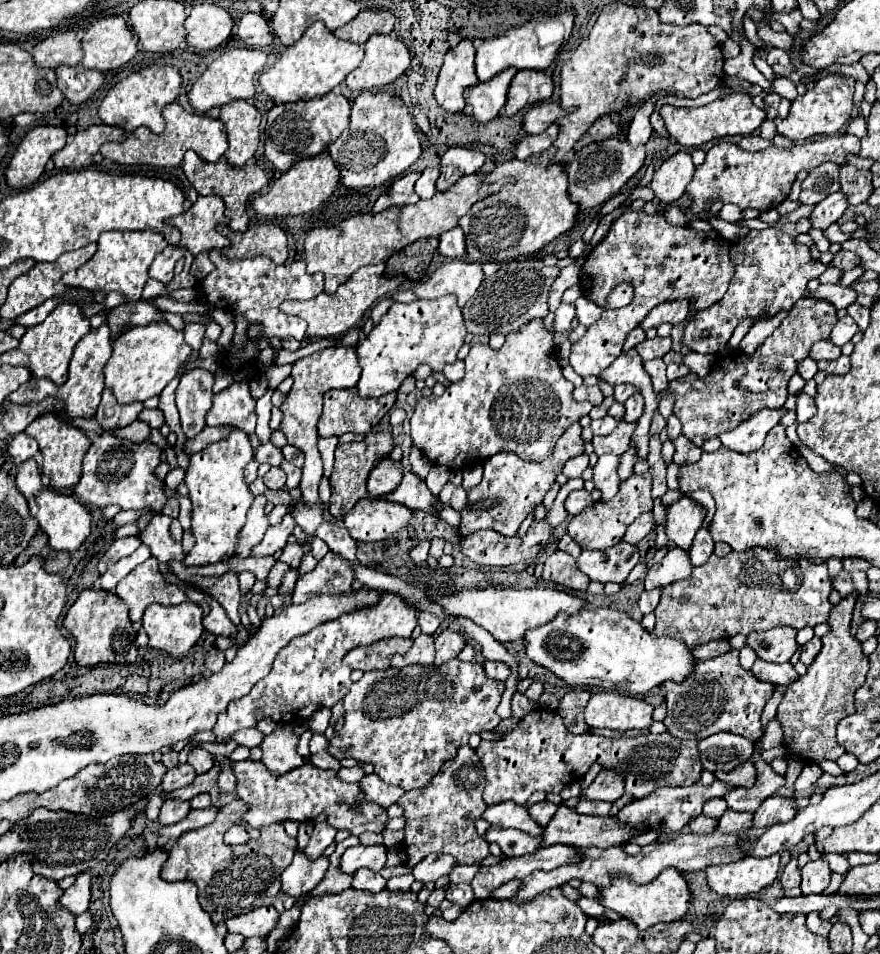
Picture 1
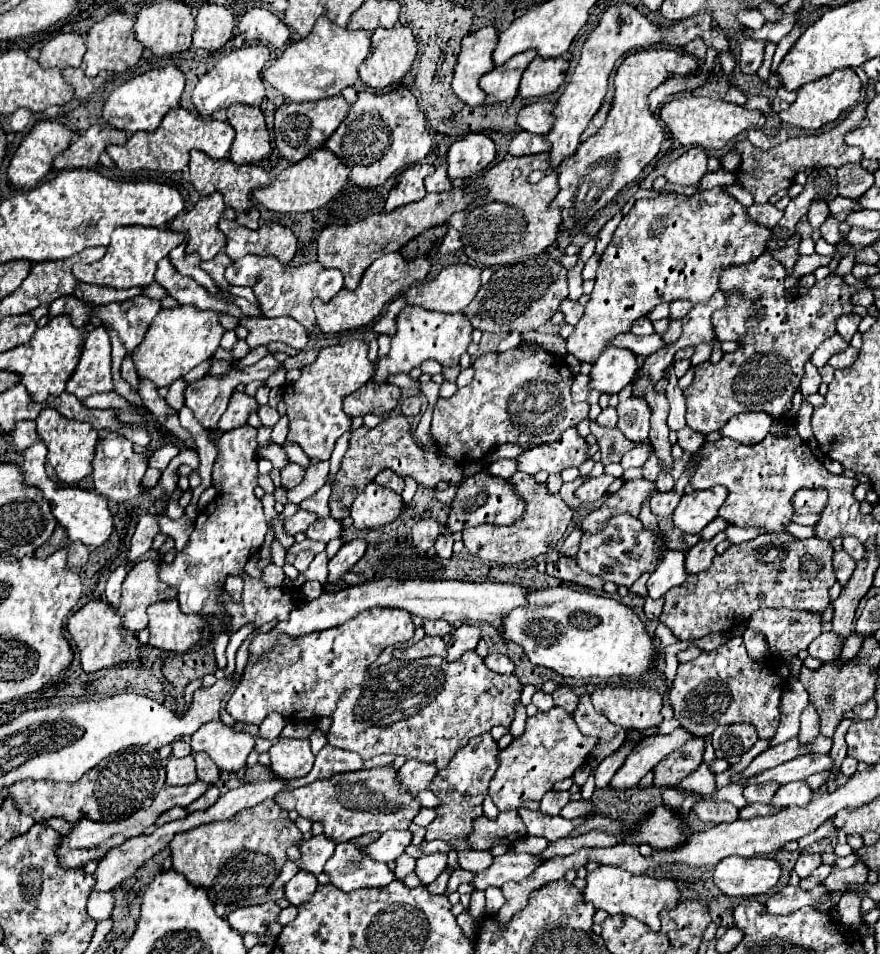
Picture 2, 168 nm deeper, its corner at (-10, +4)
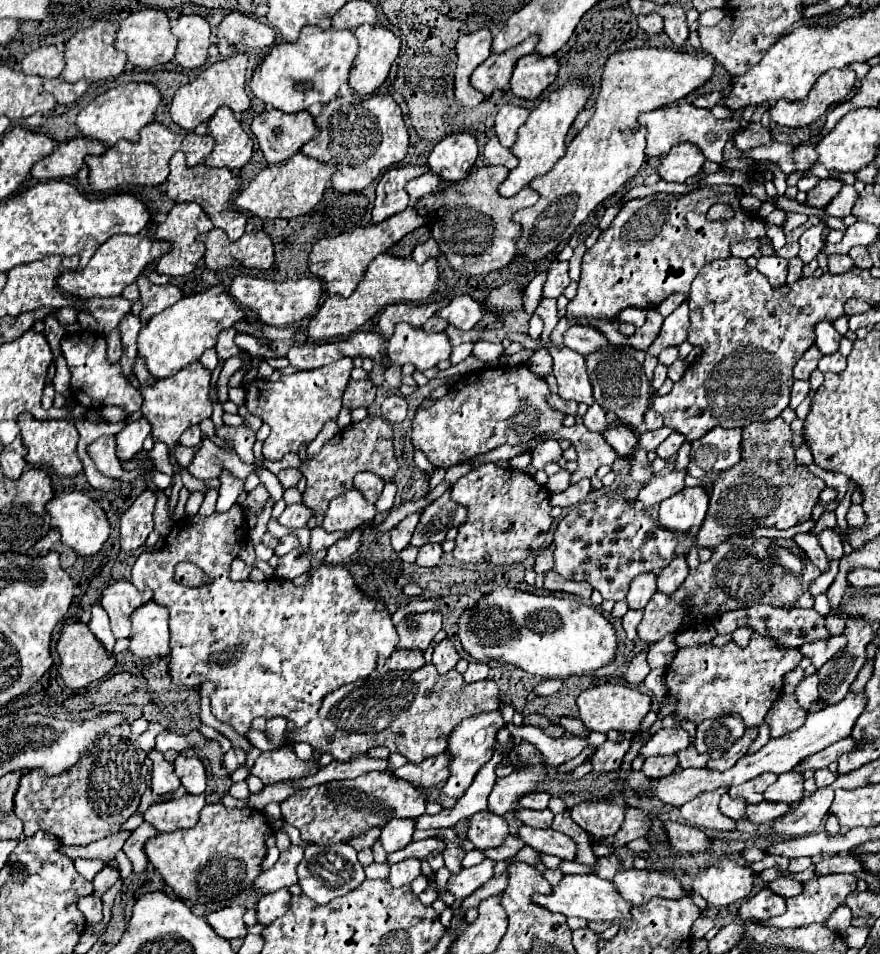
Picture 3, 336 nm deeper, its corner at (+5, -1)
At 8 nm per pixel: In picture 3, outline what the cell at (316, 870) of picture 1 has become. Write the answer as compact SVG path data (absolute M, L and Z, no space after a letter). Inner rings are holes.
M280 889L274 893L268 893L264 897L260 897L258 905L256 905L256 921L260 925L270 925L272 921L276 921L278 917L282 917L288 911L288 903L290 903L290 891L288 889Z

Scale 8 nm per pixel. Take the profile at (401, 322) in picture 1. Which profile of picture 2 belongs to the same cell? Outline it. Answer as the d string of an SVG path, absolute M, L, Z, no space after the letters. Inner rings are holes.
M405 306L397 316L397 332L391 338L389 354L377 358L375 362L375 384L387 384L387 378L395 374L409 374L429 358L437 360L441 366L457 366L459 356L465 354L471 342L471 332L473 326L463 312L443 314L435 310L423 310L419 306Z

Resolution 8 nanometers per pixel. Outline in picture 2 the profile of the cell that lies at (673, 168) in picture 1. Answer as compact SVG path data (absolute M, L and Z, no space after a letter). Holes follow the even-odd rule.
M701 146L687 150L667 166L665 170L667 182L677 186L697 186L697 182L707 172L707 158L709 158L707 150Z

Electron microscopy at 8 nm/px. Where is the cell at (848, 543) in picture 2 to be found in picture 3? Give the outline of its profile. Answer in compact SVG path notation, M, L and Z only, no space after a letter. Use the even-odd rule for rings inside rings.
M824 529L822 533L818 533L818 541L820 541L822 549L826 551L828 559L840 559L842 557L842 541L834 529Z

